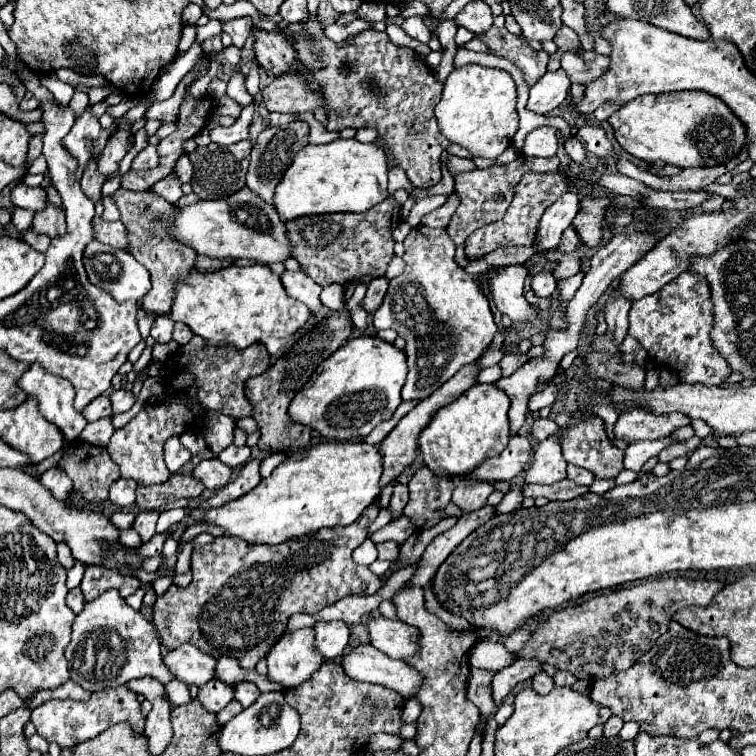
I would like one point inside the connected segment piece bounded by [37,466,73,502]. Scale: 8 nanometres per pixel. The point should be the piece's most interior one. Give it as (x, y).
(57, 483)

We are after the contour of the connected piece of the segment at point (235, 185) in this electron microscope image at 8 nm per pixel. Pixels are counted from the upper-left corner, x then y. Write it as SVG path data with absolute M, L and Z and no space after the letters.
M237 142L231 146L219 146L219 144L209 144L209 146L197 146L191 154L189 160L193 164L193 192L201 200L219 200L227 198L235 192L239 192L245 186L245 174L249 166L249 152L251 152L251 142Z

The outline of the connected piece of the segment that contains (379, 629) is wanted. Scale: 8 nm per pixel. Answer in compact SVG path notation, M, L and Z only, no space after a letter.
M379 614L369 620L371 644L387 654L393 660L409 660L419 652L419 630L415 626L407 626L399 620L389 620Z

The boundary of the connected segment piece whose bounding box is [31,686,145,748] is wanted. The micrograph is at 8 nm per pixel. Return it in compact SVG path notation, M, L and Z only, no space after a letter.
M111 688L111 692L95 692L87 702L77 700L47 700L37 706L31 714L31 722L37 728L37 734L47 738L49 742L57 742L61 748L75 746L85 740L95 738L109 726L117 722L131 722L135 732L141 732L145 726L145 718L141 714L141 704L137 702L135 692L123 688Z

